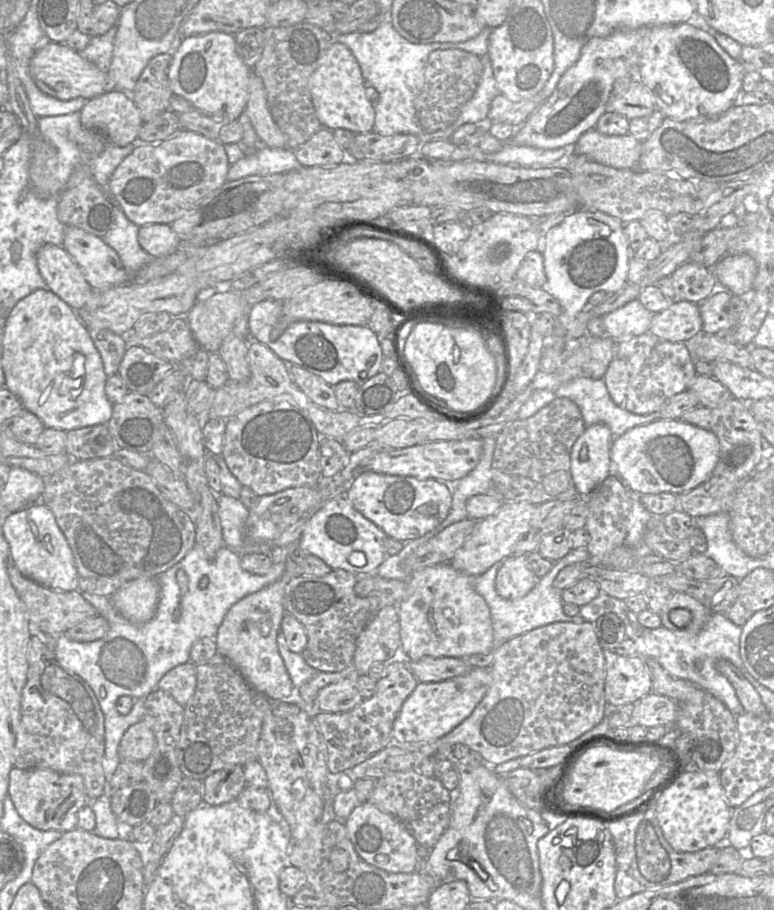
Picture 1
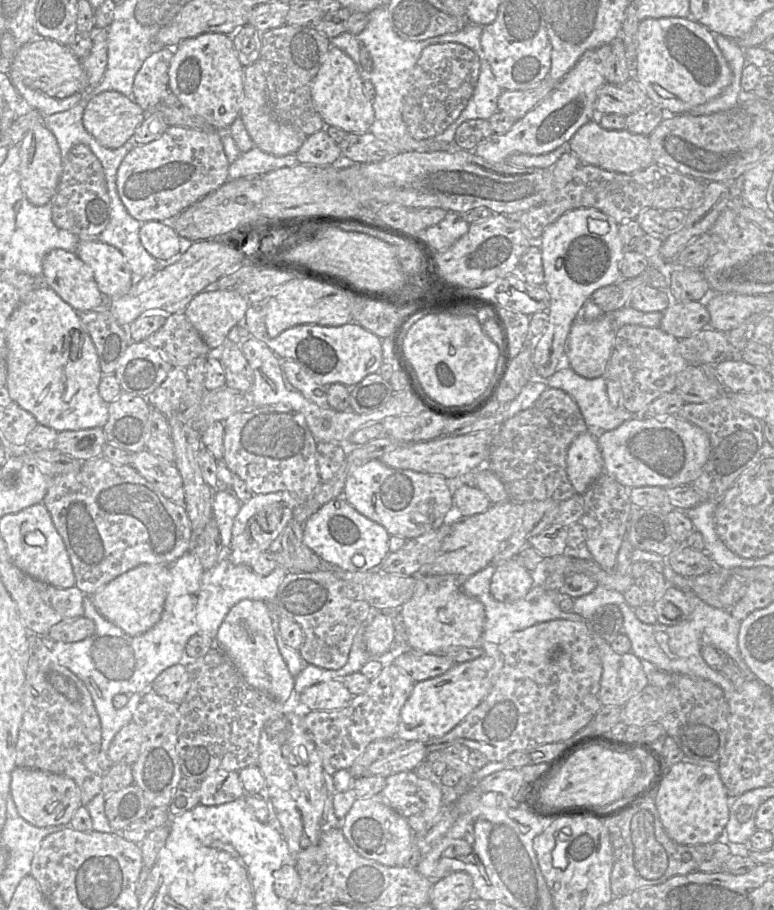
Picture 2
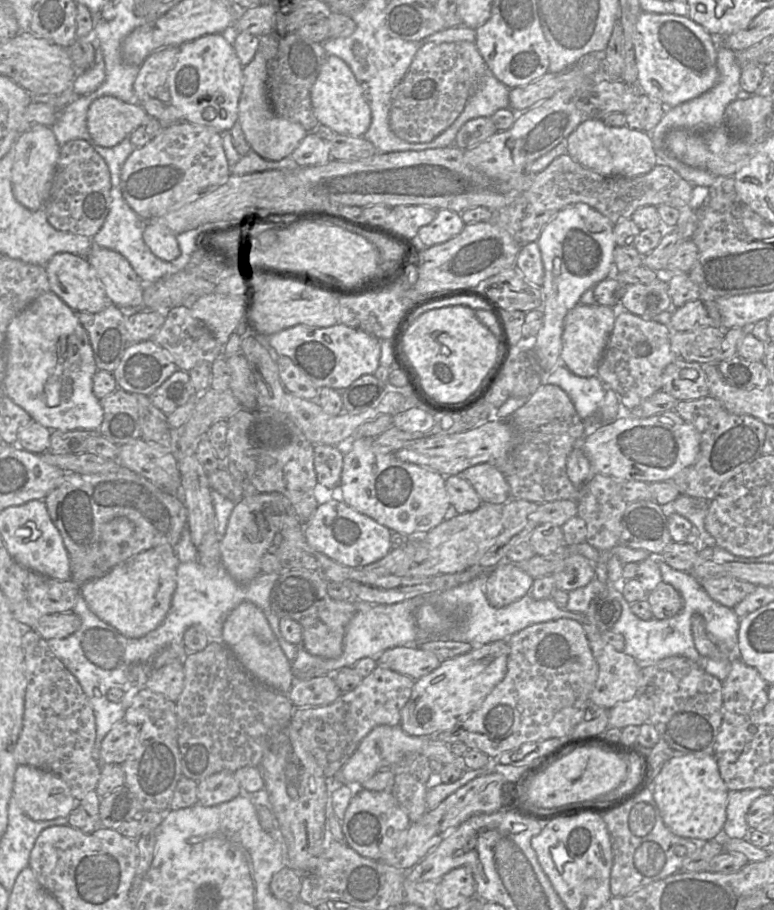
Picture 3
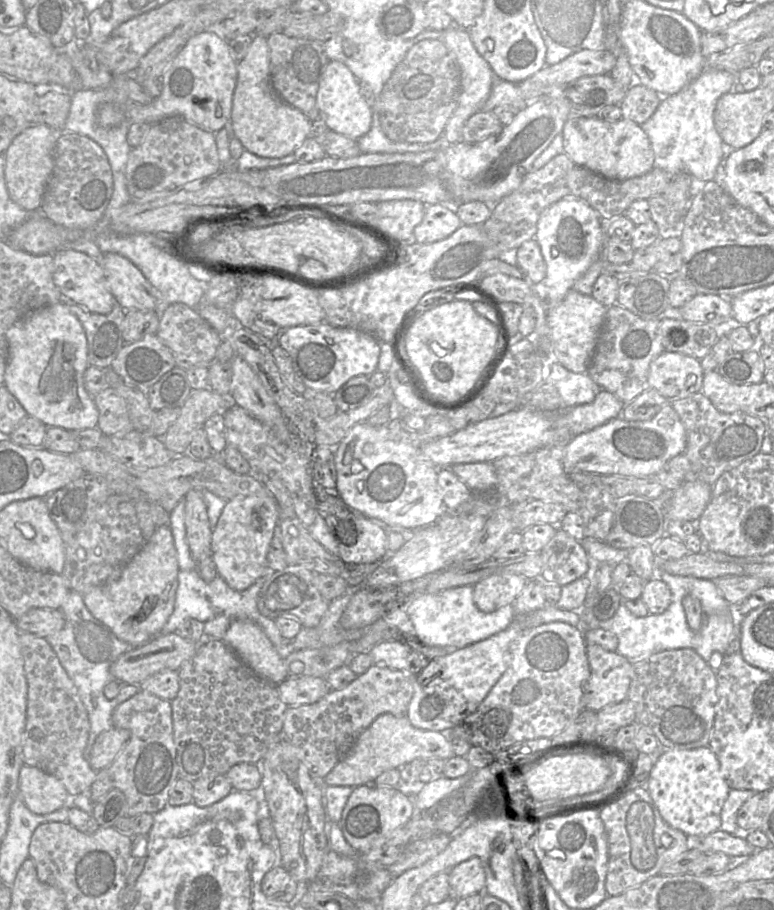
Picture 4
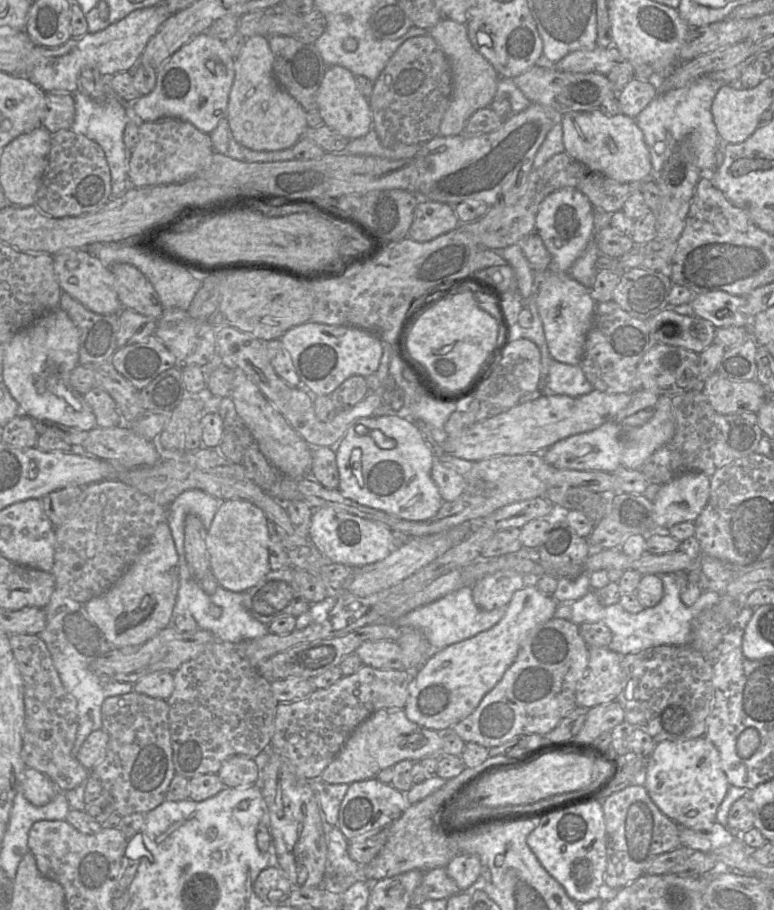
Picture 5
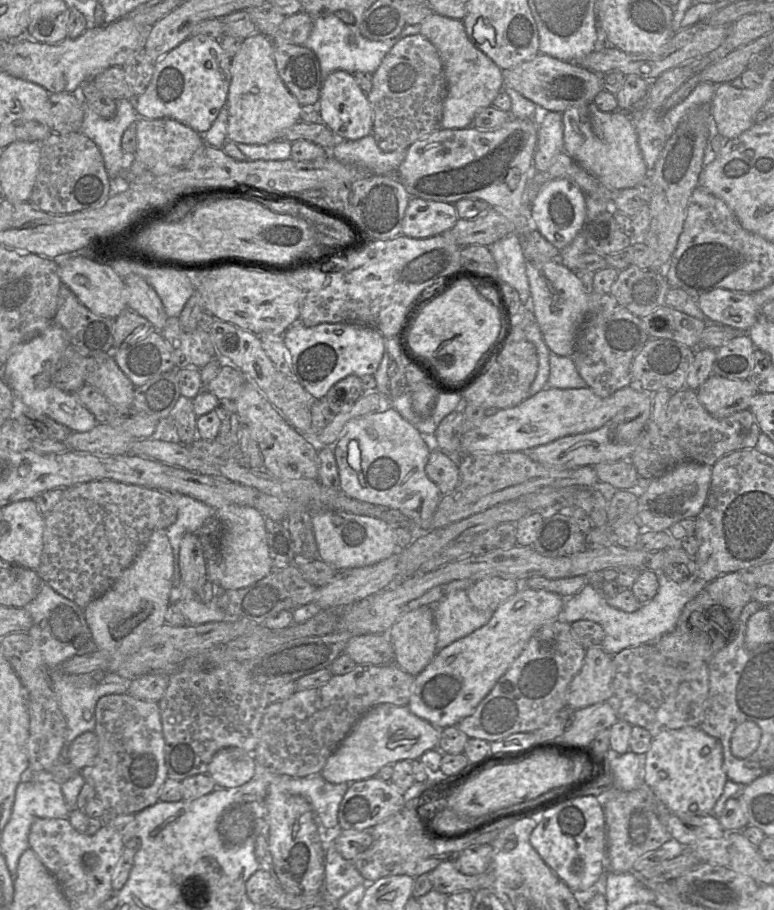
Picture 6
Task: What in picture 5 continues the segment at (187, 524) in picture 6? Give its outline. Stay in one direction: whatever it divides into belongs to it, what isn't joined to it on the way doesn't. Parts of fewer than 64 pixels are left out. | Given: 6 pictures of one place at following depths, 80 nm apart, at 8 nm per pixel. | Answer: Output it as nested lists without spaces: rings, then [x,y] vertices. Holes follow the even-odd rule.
[[[191,489],[183,491],[167,507],[166,523],[169,525],[178,555],[179,580],[191,579],[184,551],[185,518],[188,514],[197,515],[206,530],[221,505],[222,500],[208,493]]]

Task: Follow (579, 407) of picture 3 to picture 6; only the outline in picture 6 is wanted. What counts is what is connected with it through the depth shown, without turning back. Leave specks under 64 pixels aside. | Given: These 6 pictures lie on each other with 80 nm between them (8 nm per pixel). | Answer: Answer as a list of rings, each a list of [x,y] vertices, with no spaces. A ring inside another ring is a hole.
[[[550,351],[550,375],[545,388],[575,389],[588,387],[578,373],[571,357],[559,356]]]

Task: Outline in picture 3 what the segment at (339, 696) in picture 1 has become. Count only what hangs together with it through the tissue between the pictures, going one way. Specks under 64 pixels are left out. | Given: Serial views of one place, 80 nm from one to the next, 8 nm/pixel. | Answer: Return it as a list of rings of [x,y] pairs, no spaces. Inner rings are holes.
[[[320,676],[308,680],[294,678],[286,696],[295,708],[312,708],[329,705],[340,695],[332,676]]]

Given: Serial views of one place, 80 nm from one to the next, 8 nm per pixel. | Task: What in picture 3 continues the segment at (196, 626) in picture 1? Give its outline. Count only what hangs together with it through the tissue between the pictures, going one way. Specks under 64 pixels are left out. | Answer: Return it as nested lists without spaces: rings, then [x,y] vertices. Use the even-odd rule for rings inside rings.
[[[197,561],[179,563],[176,570],[176,589],[173,593],[170,609],[163,622],[153,631],[140,638],[131,639],[122,635],[113,626],[101,620],[88,606],[81,594],[78,595],[73,613],[79,616],[81,625],[77,631],[62,639],[47,640],[48,646],[53,654],[65,665],[81,685],[87,696],[90,706],[95,716],[96,738],[92,750],[93,759],[100,765],[100,747],[103,738],[111,730],[113,725],[123,721],[127,708],[131,705],[133,698],[140,691],[140,687],[134,686],[131,681],[131,667],[136,663],[144,663],[159,653],[164,648],[172,644],[183,644],[184,632],[191,626],[201,626],[210,641],[219,641],[222,634],[223,623],[229,613],[242,602],[252,602],[259,607],[265,614],[273,615],[270,608],[271,590],[279,576],[279,572],[264,574],[260,573],[257,577],[246,584],[237,583],[222,567],[215,577],[206,577],[205,572]],[[118,687],[124,692],[119,702],[111,702],[107,699],[109,689]]]

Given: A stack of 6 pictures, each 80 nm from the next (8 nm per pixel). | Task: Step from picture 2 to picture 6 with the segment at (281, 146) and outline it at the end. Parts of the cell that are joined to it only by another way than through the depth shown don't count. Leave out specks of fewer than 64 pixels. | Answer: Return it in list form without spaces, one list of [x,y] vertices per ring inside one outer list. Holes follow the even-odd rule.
[[[256,32],[244,39],[241,48],[232,57],[231,74],[232,78],[226,102],[228,110],[227,140],[237,144],[267,144],[280,139],[283,130],[300,121],[301,105],[287,89],[278,74],[272,40],[269,37]]]

